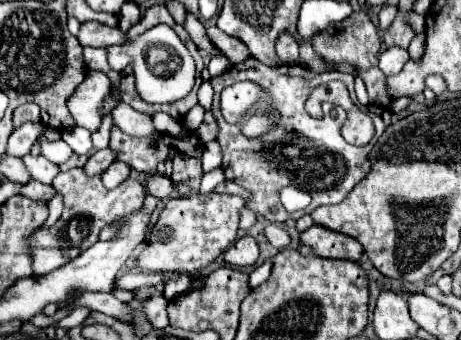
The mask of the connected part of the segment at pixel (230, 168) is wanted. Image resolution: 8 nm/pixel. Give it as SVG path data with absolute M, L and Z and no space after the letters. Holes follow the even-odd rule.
M248 58L246 62L228 68L222 76L214 76L210 80L210 84L214 88L212 114L218 122L216 140L224 154L222 170L228 180L232 180L238 186L252 192L254 200L248 202L246 206L270 222L284 222L288 218L298 220L300 216L310 214L316 206L338 204L370 172L368 156L374 146L372 142L370 142L370 146L362 146L362 148L352 146L340 136L340 124L332 116L324 116L322 120L316 120L304 108L304 102L308 100L310 92L330 80L342 80L346 84L350 96L354 94L354 86L352 86L354 78L350 74L342 74L342 72L318 74L318 72L306 70L298 64L266 66L266 64L258 62L256 58ZM244 80L250 80L250 82L256 82L258 86L262 86L268 92L268 96L274 100L276 110L280 112L280 126L264 138L248 140L240 132L242 124L228 124L220 116L220 106L218 106L220 92L226 86L244 82ZM284 186L296 186L296 188L310 192L310 196L312 196L310 206L300 214L286 212L284 206L280 204L280 190Z

